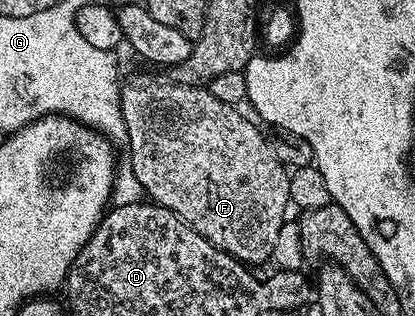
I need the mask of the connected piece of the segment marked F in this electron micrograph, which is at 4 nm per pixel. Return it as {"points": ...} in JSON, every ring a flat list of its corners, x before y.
{"points":[[169,81,162,83,127,83,120,88,121,116,124,119,123,134,128,134,128,159,132,176,140,183,141,192,151,202,173,211,180,219,184,219,206,241,210,241,218,249,228,252,235,259,245,265,256,265,252,263,268,263,274,253,274,241,278,241,278,229,286,222,287,211,290,211,290,171,285,167,282,160,276,156,273,144,264,140,264,135,240,112,233,104,218,101,214,93,208,91,207,86,187,87]]}

